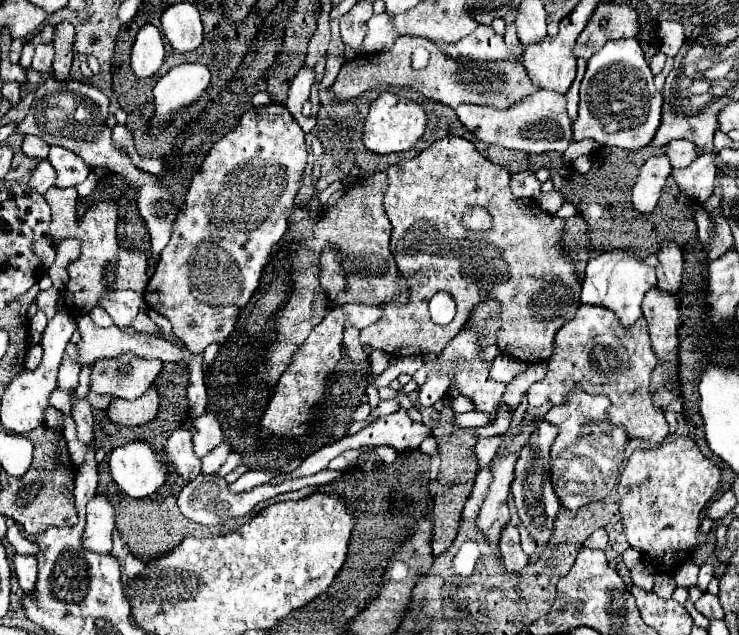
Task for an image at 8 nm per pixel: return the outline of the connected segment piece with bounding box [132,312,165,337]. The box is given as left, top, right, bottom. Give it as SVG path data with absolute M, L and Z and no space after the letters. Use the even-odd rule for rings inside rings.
M141 313L135 317L133 320L132 326L138 331L138 332L147 332L150 334L160 334L160 336L165 337L164 332L159 329L159 327L148 317L146 313Z

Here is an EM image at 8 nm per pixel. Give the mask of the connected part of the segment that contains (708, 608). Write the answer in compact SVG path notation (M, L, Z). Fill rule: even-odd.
M703 593L701 599L695 603L695 607L697 607L697 611L703 613L707 619L723 619L723 607L721 607L717 595Z

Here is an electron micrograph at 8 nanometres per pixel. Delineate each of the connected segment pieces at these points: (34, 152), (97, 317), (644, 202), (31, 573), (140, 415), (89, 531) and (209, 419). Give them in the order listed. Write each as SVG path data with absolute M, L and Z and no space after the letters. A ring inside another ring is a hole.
M27 135L23 139L23 153L31 159L47 159L47 153L49 153L49 145L41 139L41 137L35 137L35 135Z
M93 307L91 311L89 311L89 317L91 317L91 321L97 325L97 327L109 327L113 321L111 321L111 317L101 309L101 307Z
M665 155L649 157L639 170L637 181L632 189L632 203L641 213L649 213L659 199L659 193L671 175L671 165Z
M15 555L13 563L15 563L15 573L17 573L21 589L25 593L31 593L33 587L35 587L35 579L37 579L37 561L35 561L35 557Z
M151 387L135 401L113 399L113 403L107 409L107 415L113 423L133 427L133 425L145 425L151 419L155 419L157 409L159 409L159 395L155 387Z
M93 495L87 503L87 525L83 533L83 545L95 553L111 551L111 535L115 529L115 509L107 495Z
M203 413L191 421L193 425L193 447L197 457L205 457L213 447L225 441L221 421L215 413Z

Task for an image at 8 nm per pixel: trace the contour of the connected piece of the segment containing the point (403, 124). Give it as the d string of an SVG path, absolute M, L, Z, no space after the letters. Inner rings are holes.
M381 93L377 101L371 105L369 115L365 119L365 131L363 131L363 145L379 155L389 155L389 153L401 153L409 151L423 135L425 131L425 111L419 103L403 99L393 93Z

